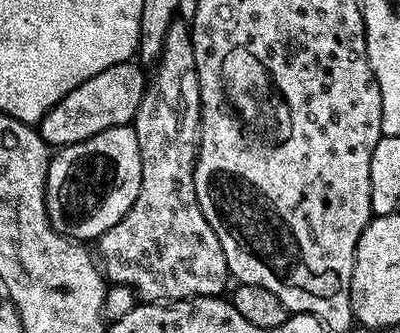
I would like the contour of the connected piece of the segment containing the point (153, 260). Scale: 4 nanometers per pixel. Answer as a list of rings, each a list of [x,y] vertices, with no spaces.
[[[176,20],[169,24],[153,72],[155,75],[152,78],[150,75],[146,83],[133,123],[137,144],[141,148],[141,192],[137,192],[133,208],[125,212],[123,219],[99,237],[97,258],[108,283],[131,286],[147,304],[219,296],[224,293],[223,285],[229,282],[229,271],[221,240],[217,240],[217,232],[209,228],[209,220],[205,220],[205,212],[201,212],[201,204],[197,204],[197,192],[193,184],[199,144],[199,77],[191,31],[186,21]]]

